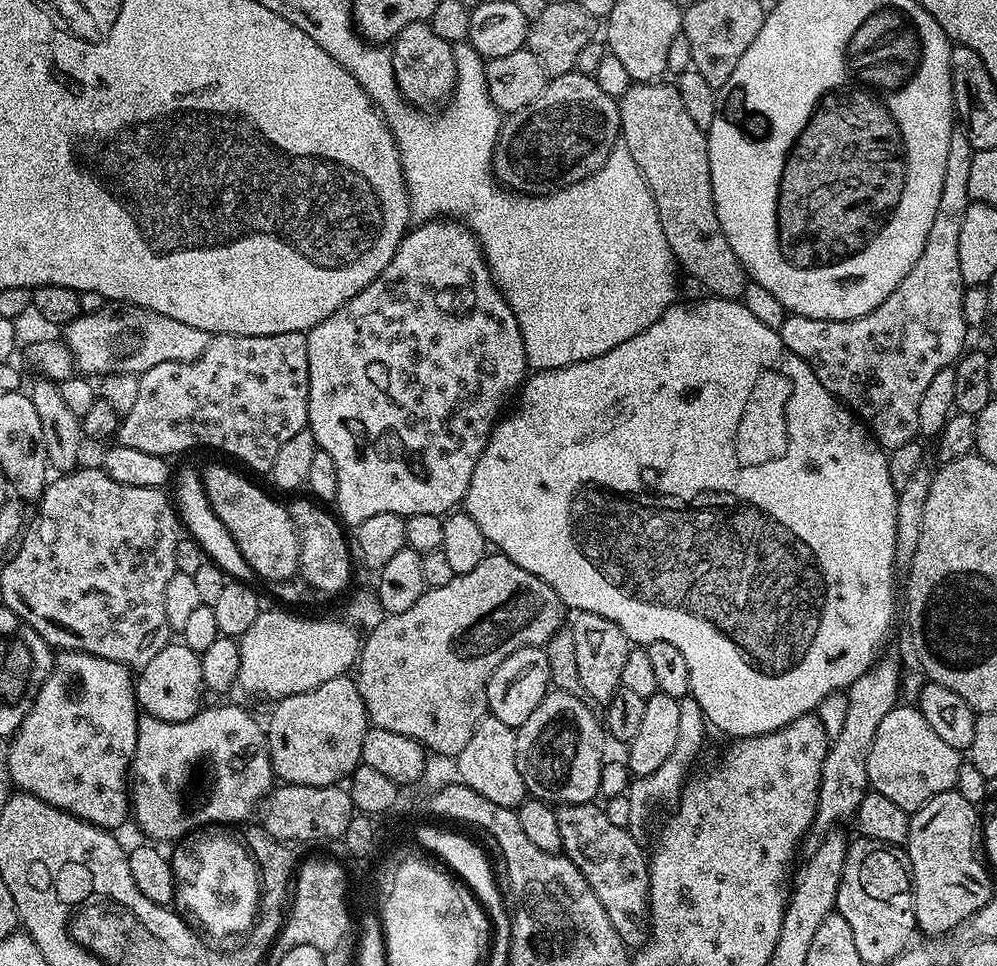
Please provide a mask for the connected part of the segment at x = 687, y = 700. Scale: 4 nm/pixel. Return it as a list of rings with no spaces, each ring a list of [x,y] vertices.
[[[690,694],[684,696],[680,700],[678,715],[678,741],[674,746],[673,753],[670,754],[669,758],[666,758],[665,762],[662,762],[658,770],[654,770],[653,774],[633,779],[630,790],[627,789],[626,795],[630,802],[630,822],[628,825],[633,833],[640,834],[640,831],[647,826],[656,802],[672,803],[673,805],[679,801],[680,793],[682,793],[691,773],[690,768],[694,758],[702,748],[701,741],[706,734],[706,730],[708,731],[708,723],[697,700]]]

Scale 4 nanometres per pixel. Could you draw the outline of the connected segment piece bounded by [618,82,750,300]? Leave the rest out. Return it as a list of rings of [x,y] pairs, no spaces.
[[[633,82],[626,94],[619,97],[622,142],[630,146],[630,155],[634,162],[638,162],[638,170],[642,170],[646,186],[650,186],[650,194],[654,194],[654,206],[658,206],[658,222],[662,222],[662,234],[666,234],[666,242],[670,242],[670,250],[677,265],[683,271],[685,268],[708,291],[705,293],[721,300],[740,300],[744,287],[750,281],[742,262],[738,262],[738,254],[730,250],[730,242],[726,242],[726,234],[722,234],[722,226],[718,222],[714,190],[710,182],[708,137],[705,129],[694,126],[675,83],[664,83]]]

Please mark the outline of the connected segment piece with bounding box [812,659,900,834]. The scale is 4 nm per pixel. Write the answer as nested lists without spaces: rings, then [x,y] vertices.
[[[884,660],[873,663],[871,668],[862,674],[846,689],[848,705],[846,706],[846,723],[842,731],[831,739],[818,790],[818,806],[816,820],[812,824],[812,832],[827,834],[843,820],[851,821],[856,815],[865,792],[869,791],[866,762],[870,754],[870,746],[874,746],[874,734],[878,734],[878,725],[890,710],[897,707],[900,696],[900,664],[896,660]]]

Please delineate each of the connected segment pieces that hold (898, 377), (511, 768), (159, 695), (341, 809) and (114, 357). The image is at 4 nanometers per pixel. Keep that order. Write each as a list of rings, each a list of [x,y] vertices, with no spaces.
[[[953,130],[950,134],[950,150],[946,150],[946,178],[942,178],[942,198],[938,198],[938,210],[934,213],[934,223],[930,226],[926,246],[922,246],[922,254],[918,254],[918,262],[914,262],[910,274],[906,274],[906,278],[902,278],[902,282],[898,282],[894,294],[890,294],[890,298],[886,298],[886,302],[882,302],[874,310],[870,310],[870,314],[859,316],[853,320],[819,320],[818,318],[788,314],[785,315],[782,326],[778,329],[780,341],[794,354],[798,354],[798,358],[802,358],[802,362],[806,362],[806,366],[810,366],[810,370],[814,370],[818,382],[822,382],[822,386],[826,386],[826,390],[831,396],[835,396],[841,404],[851,409],[863,421],[876,443],[885,450],[906,446],[906,442],[917,439],[918,405],[920,405],[922,394],[926,391],[926,386],[930,386],[930,382],[933,380],[934,374],[938,374],[938,370],[953,367],[966,351],[964,343],[968,340],[970,326],[962,314],[962,298],[966,285],[962,278],[962,269],[958,263],[958,234],[962,231],[962,222],[966,219],[966,210],[969,204],[973,203],[970,198],[970,162],[973,151],[974,149],[970,146],[970,138],[966,138],[964,131]]]
[[[490,714],[474,730],[474,738],[466,742],[466,746],[455,757],[456,772],[459,783],[470,786],[470,790],[478,790],[482,798],[490,798],[503,808],[517,809],[526,798],[526,789],[522,782],[522,774],[518,774],[516,765],[516,729],[506,726],[506,722],[498,722]]]
[[[170,642],[146,666],[139,669],[136,681],[136,703],[139,711],[146,716],[153,716],[162,722],[186,722],[194,718],[202,708],[202,693],[205,691],[204,679],[202,678],[202,666],[200,665],[200,653],[190,650],[182,642]]]
[[[281,783],[268,793],[263,812],[263,828],[274,839],[285,842],[297,842],[296,840],[339,841],[343,837],[346,826],[350,826],[354,815],[352,799],[347,787],[335,784],[319,788],[318,786]]]
[[[119,302],[105,303],[102,310],[80,315],[63,332],[73,365],[96,378],[113,372],[139,374],[158,366],[158,362],[188,362],[204,353],[210,339],[209,332],[198,330],[198,326],[186,326],[186,322],[166,318],[154,310]]]

